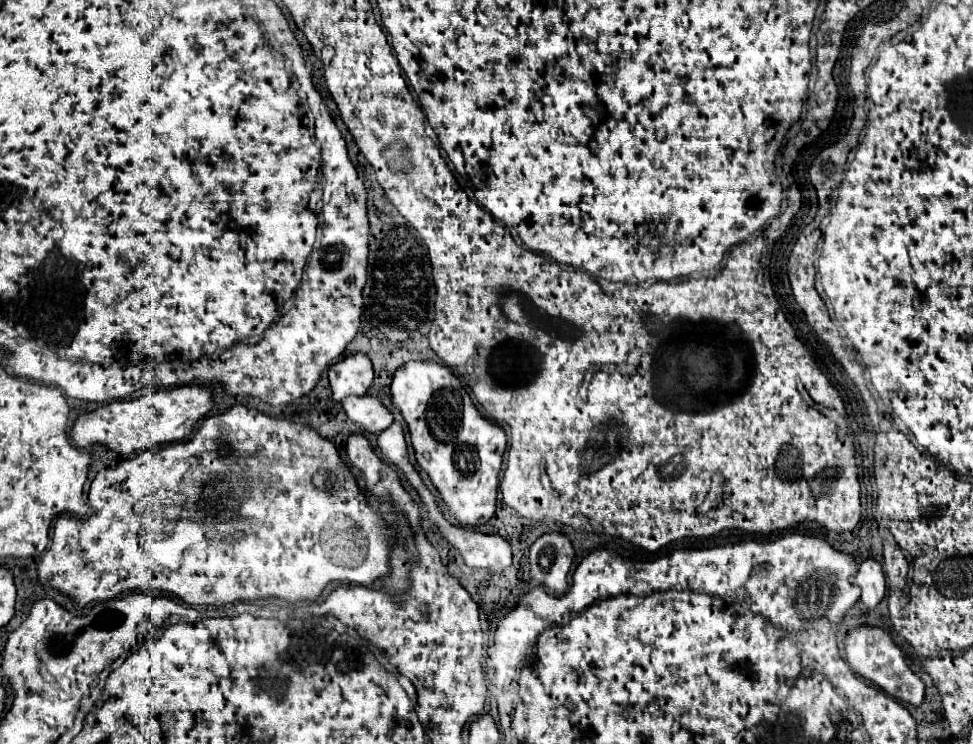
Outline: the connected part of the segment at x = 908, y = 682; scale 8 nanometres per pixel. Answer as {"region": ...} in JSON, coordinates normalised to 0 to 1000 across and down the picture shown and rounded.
{"region":[[[883,840],[875,848],[871,848],[865,866],[866,872],[868,870],[871,891],[881,907],[899,918],[901,923],[905,923],[918,940],[924,940],[924,942],[930,942],[930,945],[936,945],[936,948],[949,945],[949,937],[951,937],[949,915],[934,899],[926,872],[916,862],[916,856],[908,845],[895,843],[895,840]]]}

